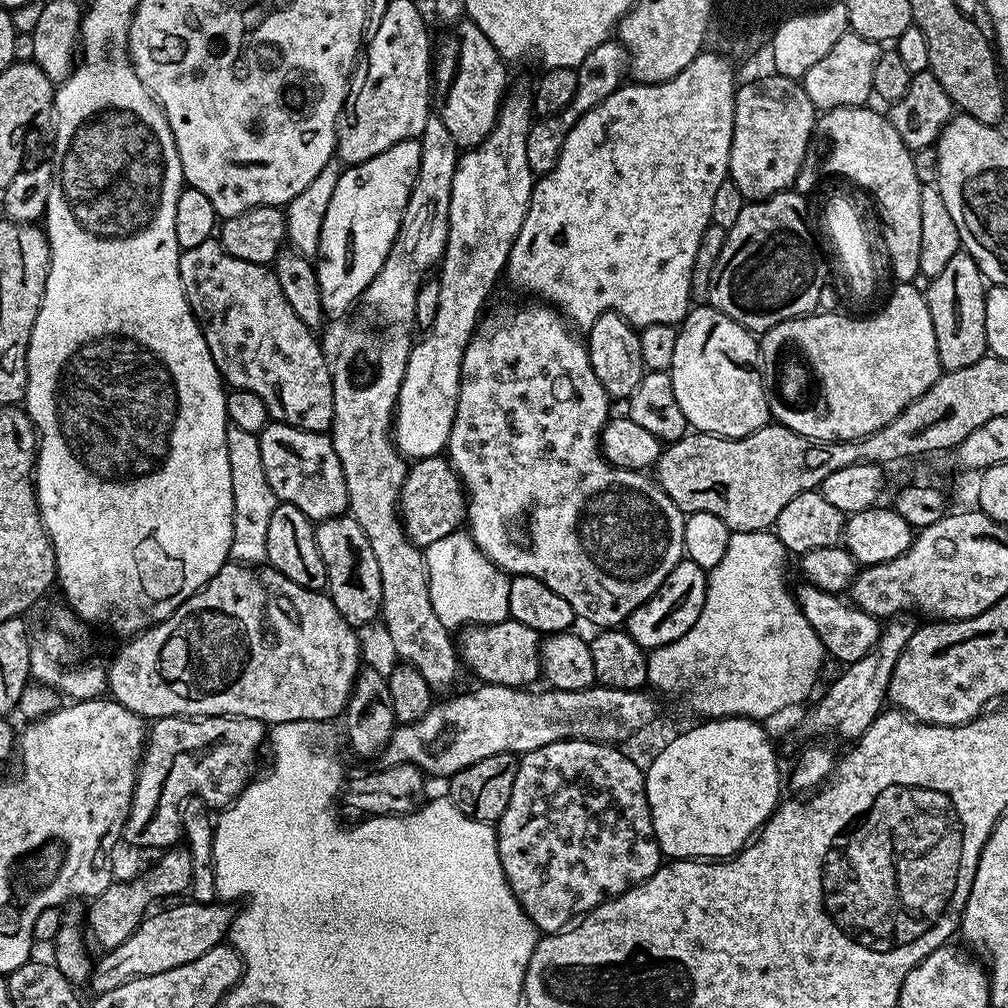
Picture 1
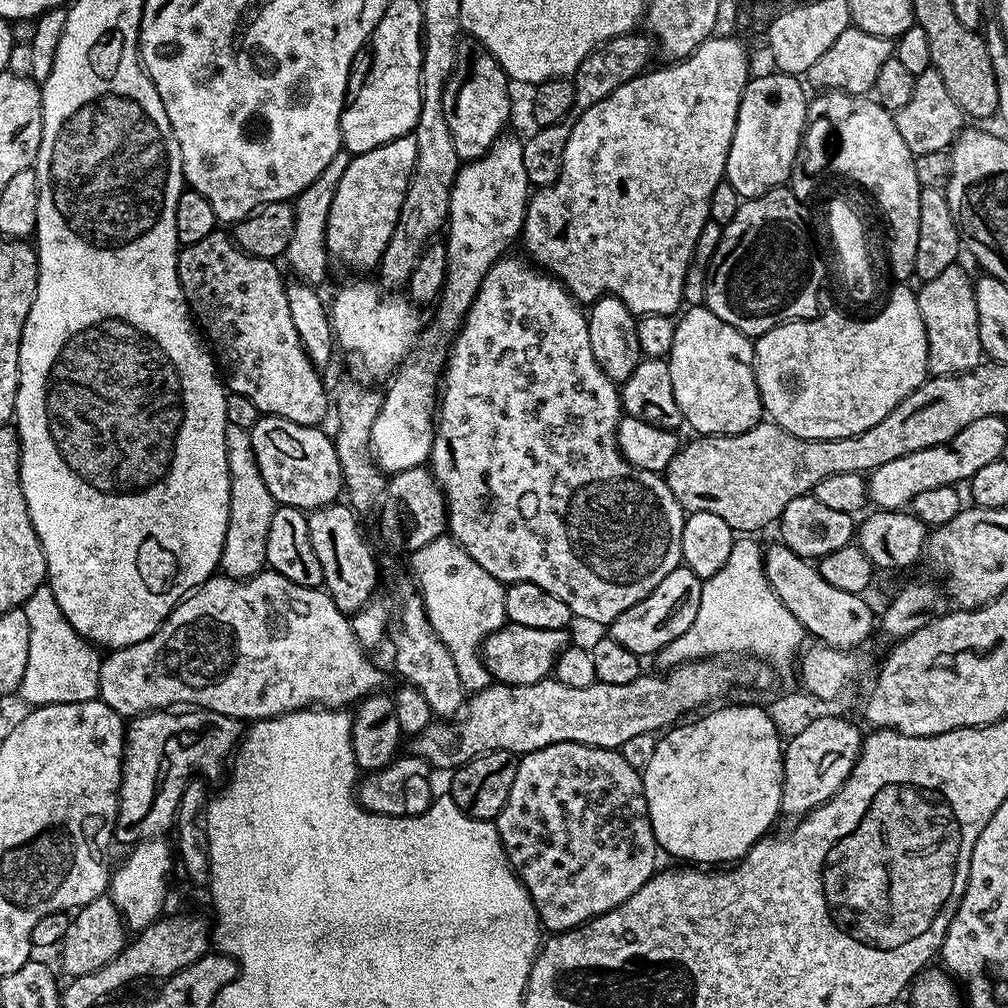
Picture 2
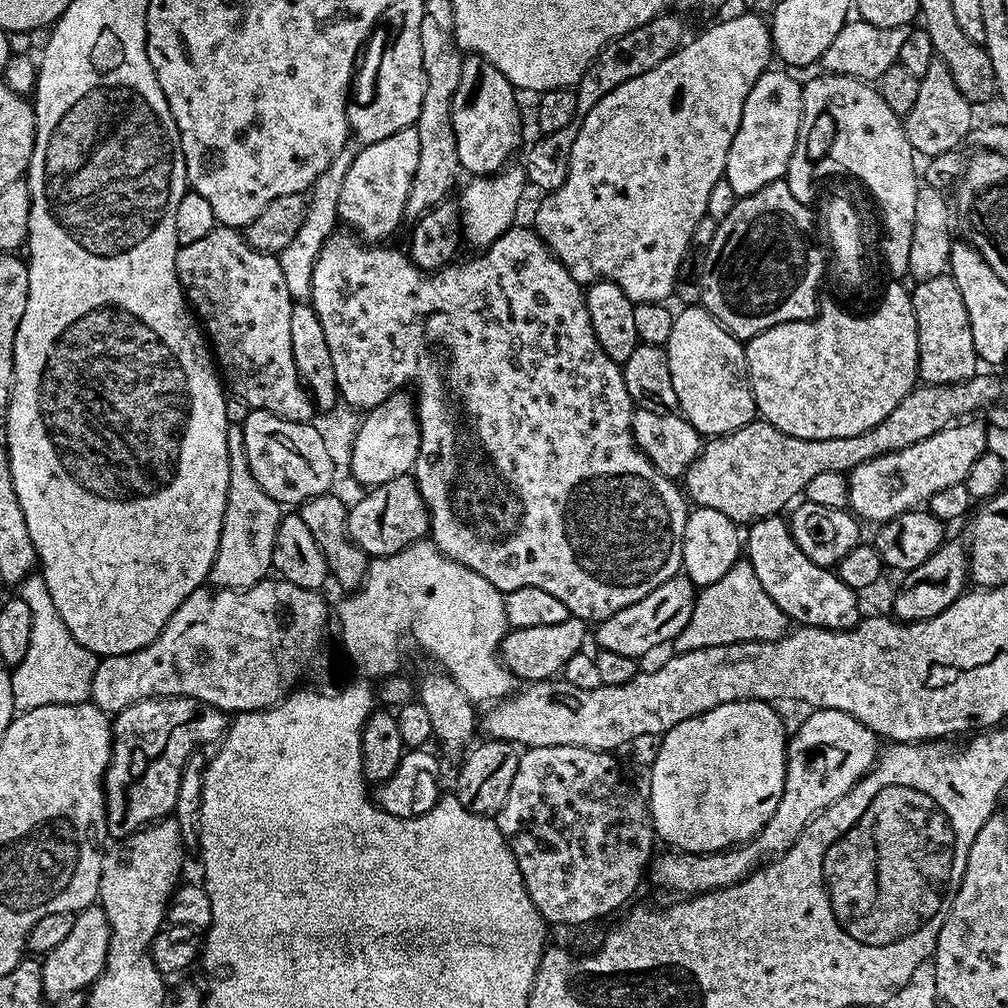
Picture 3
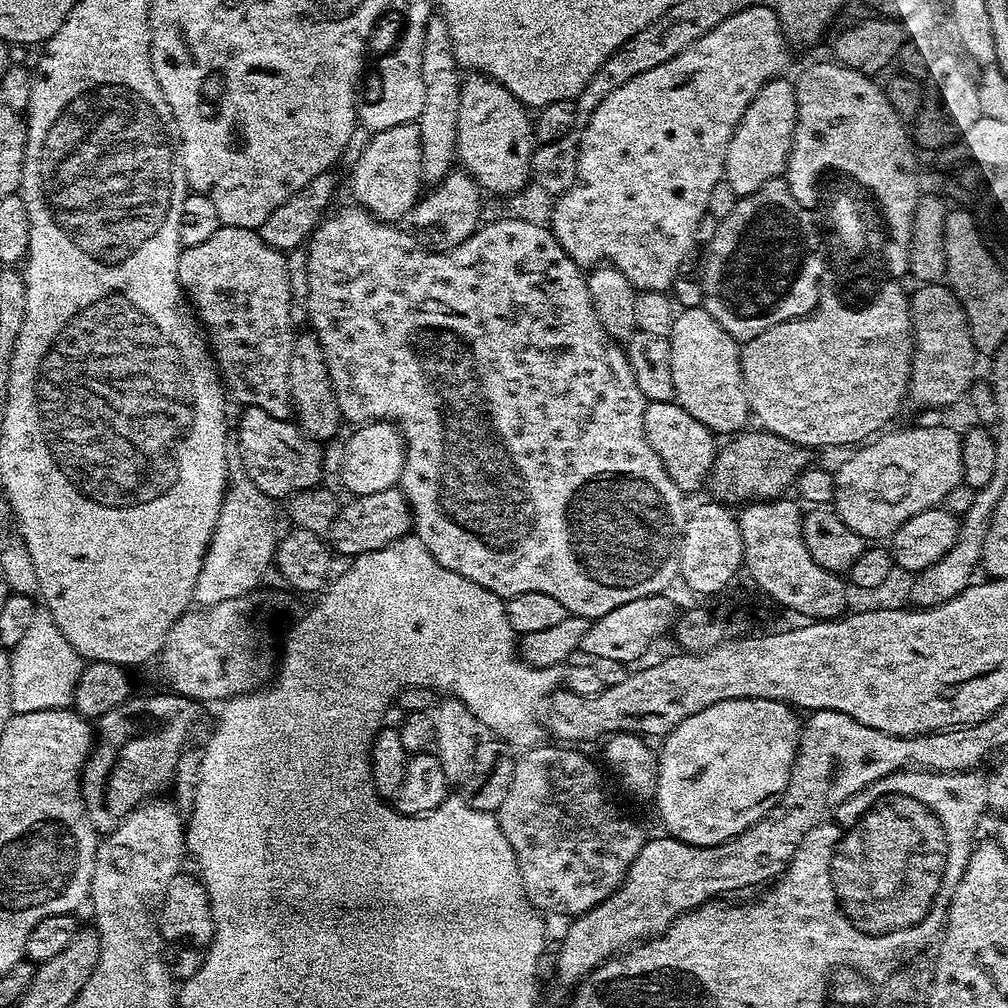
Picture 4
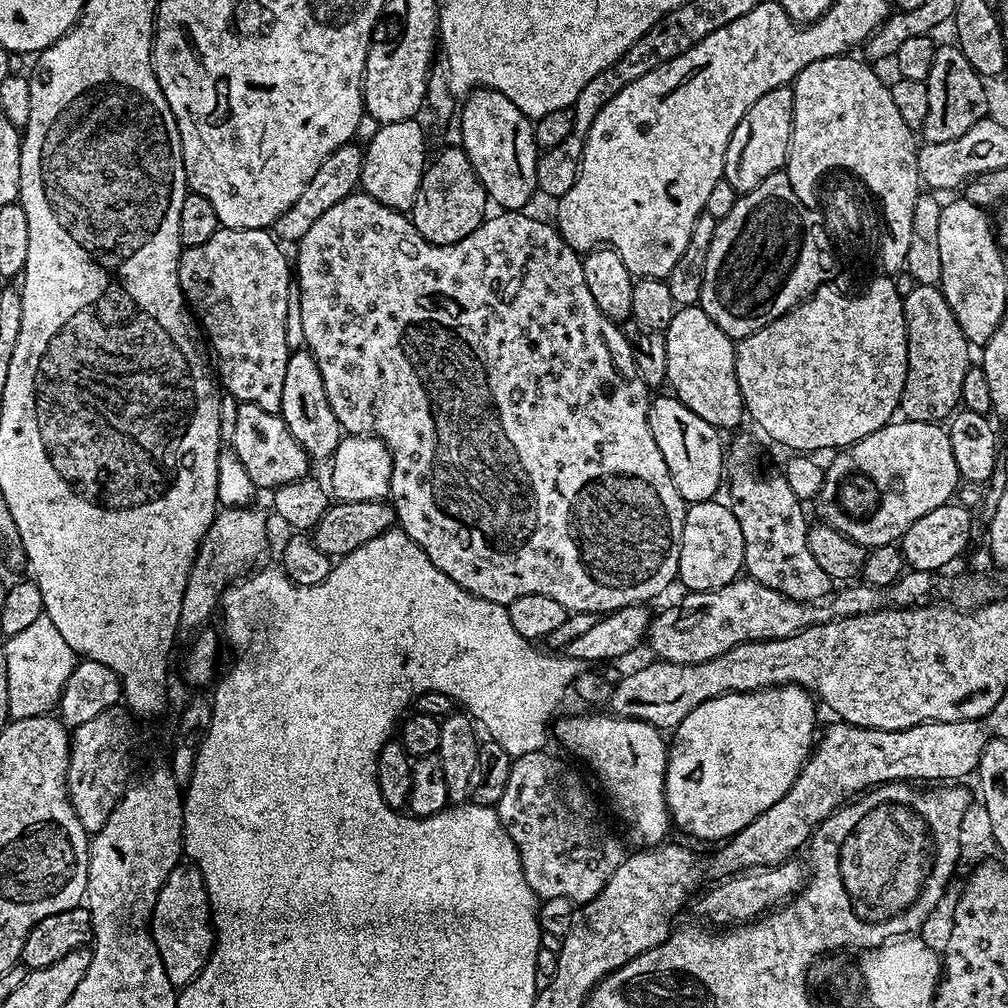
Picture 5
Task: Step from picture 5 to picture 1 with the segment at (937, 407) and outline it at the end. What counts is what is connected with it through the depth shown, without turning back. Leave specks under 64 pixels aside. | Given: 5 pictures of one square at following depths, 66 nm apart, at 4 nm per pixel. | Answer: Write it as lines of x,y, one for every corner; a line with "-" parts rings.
959,251
954,254
954,258
950,258
950,262
942,269
942,274
931,277
929,288
926,288
926,299
928,309
930,310
930,322
934,322
934,338
938,346
938,358
940,359
940,367
944,370
953,368
965,368
974,362
978,362
988,352
988,343
986,342
986,281
984,275
980,272
980,267
974,262
974,258
966,251

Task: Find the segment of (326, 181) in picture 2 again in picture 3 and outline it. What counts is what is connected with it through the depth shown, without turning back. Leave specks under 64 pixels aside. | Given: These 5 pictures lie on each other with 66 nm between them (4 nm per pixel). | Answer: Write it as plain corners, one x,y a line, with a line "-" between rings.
350,136
344,143
342,150
335,155
334,161
312,184
308,194
306,218
301,229
298,230
297,237
277,255
279,265
282,266
282,274
285,275
286,286
289,287
293,301
306,302
311,299
314,264
317,262
322,246
339,225
338,200
341,198
342,185
347,171
350,170
350,166
353,165
362,148
362,143
353,136

